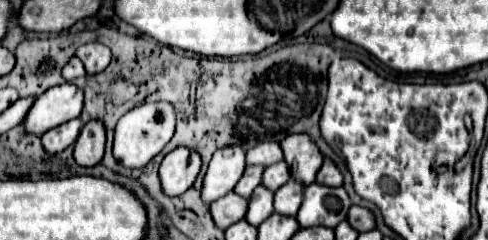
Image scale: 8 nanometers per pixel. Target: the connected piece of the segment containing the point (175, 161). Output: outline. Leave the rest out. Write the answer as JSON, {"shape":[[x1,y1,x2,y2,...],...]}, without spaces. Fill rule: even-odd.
{"shape":[[174,149,170,151,162,165,160,165,160,185,162,185,162,191,170,197,176,197,176,195,182,195,196,179,198,171,200,171,200,159,198,159,198,153,196,151,190,151,190,149]]}

